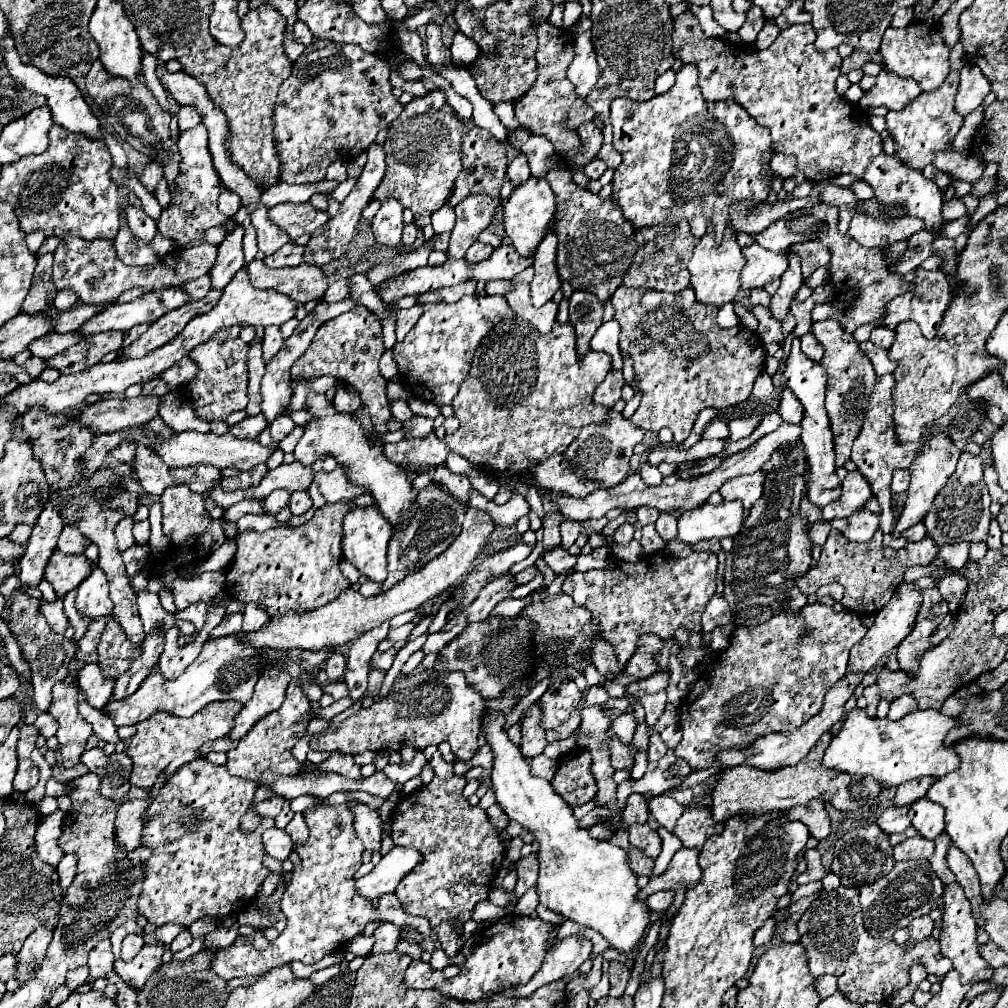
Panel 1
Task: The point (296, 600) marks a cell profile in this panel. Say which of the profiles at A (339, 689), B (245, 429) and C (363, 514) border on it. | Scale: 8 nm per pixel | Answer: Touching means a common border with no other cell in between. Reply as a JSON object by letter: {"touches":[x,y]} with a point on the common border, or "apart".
{"A":"apart","B":"apart","C":{"touches":[342,533]}}

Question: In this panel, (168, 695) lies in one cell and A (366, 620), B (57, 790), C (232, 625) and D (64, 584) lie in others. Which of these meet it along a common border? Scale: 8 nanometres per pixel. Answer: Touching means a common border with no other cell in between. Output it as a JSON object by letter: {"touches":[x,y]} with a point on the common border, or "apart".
{"A":{"touches":[285,649]},"B":"apart","C":{"touches":[225,635]},"D":"apart"}

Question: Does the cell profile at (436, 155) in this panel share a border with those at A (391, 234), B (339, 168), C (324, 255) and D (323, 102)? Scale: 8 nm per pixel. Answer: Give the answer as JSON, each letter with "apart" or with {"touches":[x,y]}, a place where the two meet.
{"A":{"touches":[397,200]},"B":"apart","C":{"touches":[383,173]},"D":{"touches":[396,116]}}

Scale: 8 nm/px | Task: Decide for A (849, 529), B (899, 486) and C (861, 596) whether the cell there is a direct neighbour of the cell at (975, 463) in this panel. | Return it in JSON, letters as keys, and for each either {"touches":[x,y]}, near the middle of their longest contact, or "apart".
{"A":"apart","B":"apart","C":{"touches":[933,540]}}

